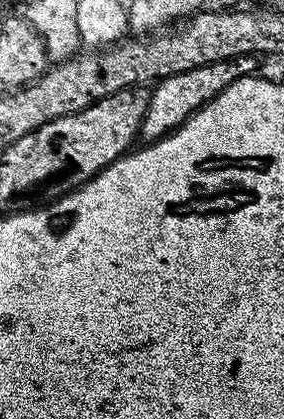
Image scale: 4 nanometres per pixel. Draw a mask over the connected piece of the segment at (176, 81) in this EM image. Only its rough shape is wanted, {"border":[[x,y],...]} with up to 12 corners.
{"border":[[235,57],[168,75],[149,90],[138,136],[173,133],[220,91],[257,74]]}

